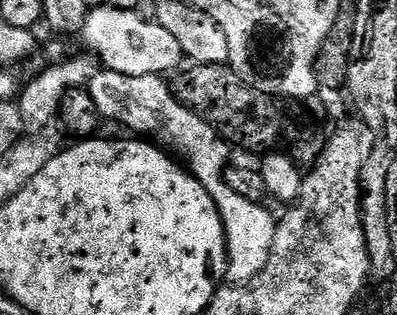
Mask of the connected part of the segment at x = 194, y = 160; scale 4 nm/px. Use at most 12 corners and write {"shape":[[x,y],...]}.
{"shape":[[104,68],[101,115],[182,159],[210,192],[227,281],[268,263],[277,219],[228,188],[228,143],[158,74]]}

